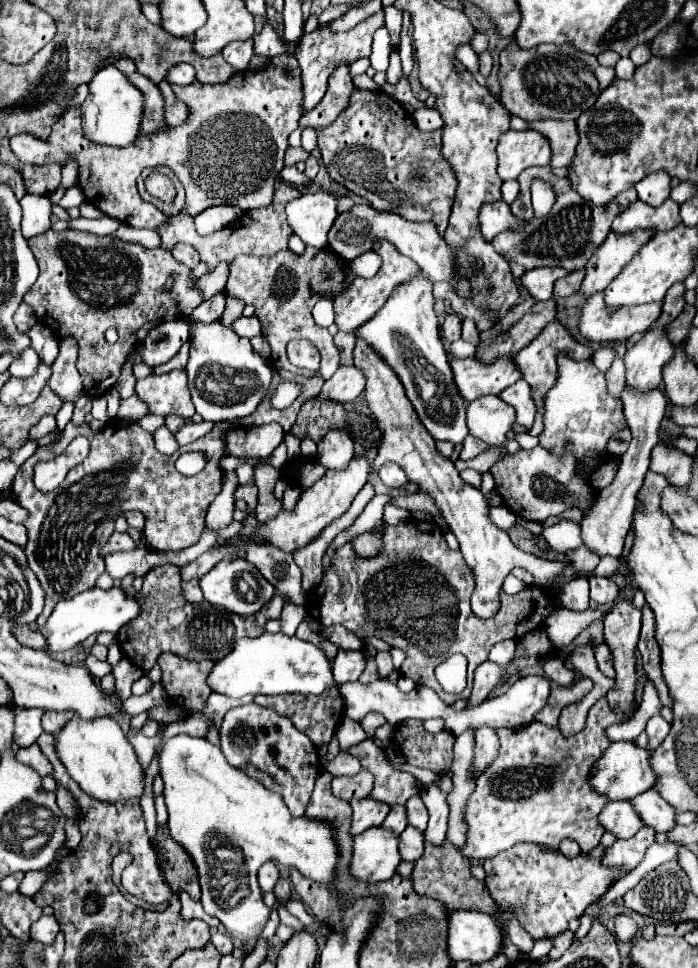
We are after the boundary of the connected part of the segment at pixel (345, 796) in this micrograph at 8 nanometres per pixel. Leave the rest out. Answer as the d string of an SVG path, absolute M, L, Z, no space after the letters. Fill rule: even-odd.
M361 770L355 776L339 776L333 778L333 796L349 802L353 798L367 798L373 788L373 776Z

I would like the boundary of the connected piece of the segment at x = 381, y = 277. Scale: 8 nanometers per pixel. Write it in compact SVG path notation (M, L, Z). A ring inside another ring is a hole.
M375 240L373 242L373 252L377 252L381 256L381 260L383 260L379 272L369 280L355 278L353 284L349 284L337 298L333 298L335 324L345 332L353 332L353 330L357 330L357 326L365 324L365 320L371 320L375 316L375 312L389 298L389 292L393 292L393 288L397 288L397 284L401 284L403 280L409 280L409 276L413 276L413 272L419 270L417 264L413 264L413 260L409 260L397 248L393 248L393 244L389 240Z

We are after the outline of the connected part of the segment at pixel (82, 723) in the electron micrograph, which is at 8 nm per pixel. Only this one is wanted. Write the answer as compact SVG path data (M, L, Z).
M71 718L69 724L55 734L55 752L63 766L67 768L69 776L85 790L89 796L101 802L117 802L117 800L137 800L143 794L145 776L143 768L137 762L135 750L125 738L121 726L109 718L95 718L95 720L81 720Z

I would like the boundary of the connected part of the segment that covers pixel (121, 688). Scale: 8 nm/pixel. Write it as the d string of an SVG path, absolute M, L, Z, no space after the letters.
M123 656L123 658L113 666L111 674L115 676L115 686L117 686L119 698L121 698L121 700L127 700L127 698L131 696L131 684L133 684L137 678L143 676L143 670L139 670L129 658Z

